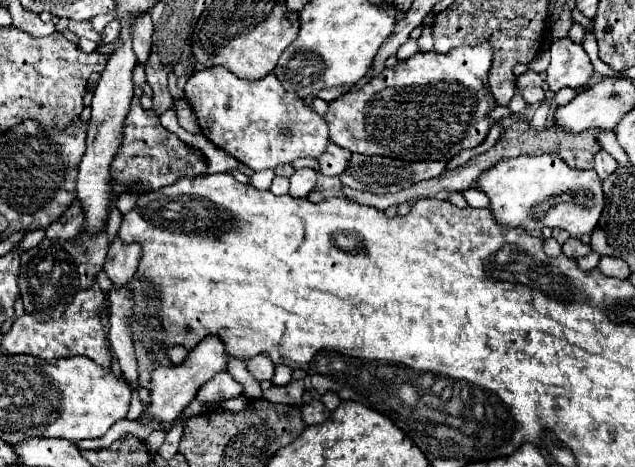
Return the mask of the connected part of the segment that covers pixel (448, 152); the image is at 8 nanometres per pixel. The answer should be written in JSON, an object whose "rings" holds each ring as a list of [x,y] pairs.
{"rings":[[[479,42],[477,46],[459,46],[459,48],[449,50],[447,54],[439,54],[439,52],[427,52],[427,54],[419,52],[419,54],[413,54],[411,58],[407,58],[403,62],[397,62],[393,68],[385,68],[379,76],[369,80],[359,90],[347,92],[347,94],[339,96],[337,100],[333,100],[329,104],[327,114],[325,114],[325,122],[329,126],[329,138],[331,138],[331,142],[335,142],[339,146],[345,146],[349,152],[361,152],[361,154],[371,154],[371,156],[379,154],[379,156],[389,156],[389,158],[399,158],[399,160],[409,160],[409,162],[419,162],[419,160],[449,160],[449,158],[457,156],[459,152],[463,152],[467,148],[479,146],[487,138],[489,128],[493,126],[493,120],[491,120],[489,112],[497,106],[497,102],[495,102],[495,98],[491,94],[491,88],[487,86],[487,76],[489,76],[491,64],[493,64],[493,46],[489,42]]]}

